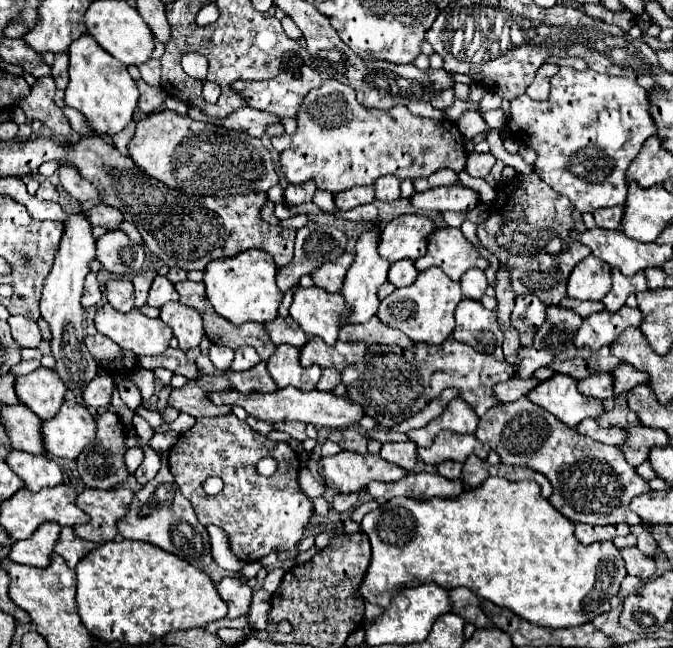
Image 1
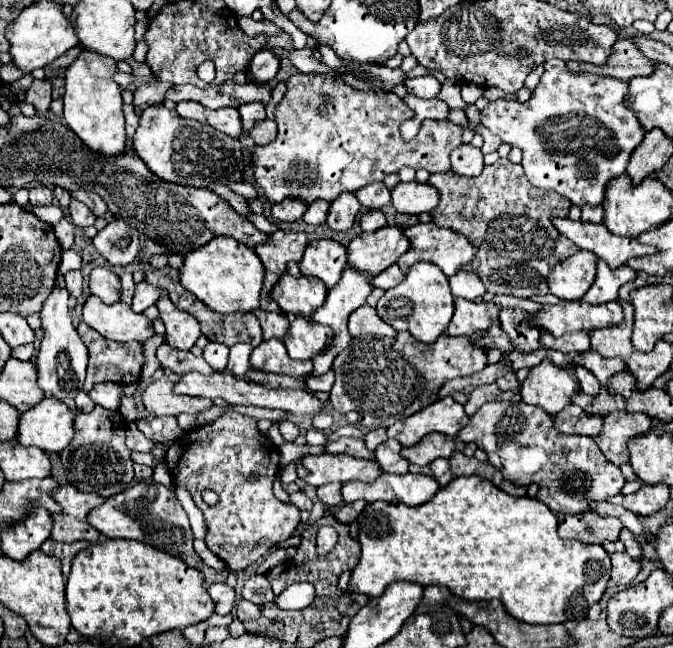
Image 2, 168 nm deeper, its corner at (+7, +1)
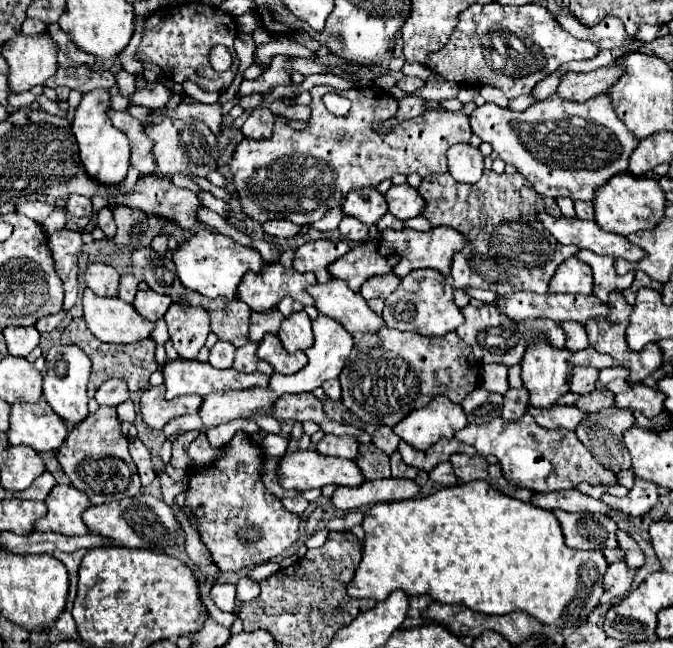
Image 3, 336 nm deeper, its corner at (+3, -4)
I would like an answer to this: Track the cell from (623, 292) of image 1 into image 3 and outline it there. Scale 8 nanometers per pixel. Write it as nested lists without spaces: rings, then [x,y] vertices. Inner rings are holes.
[[[580,250],[576,254],[578,260],[586,262],[594,272],[594,296],[598,296],[602,302],[608,300],[608,294],[612,290],[626,290],[634,282],[634,272],[628,272],[624,276],[616,274],[614,258],[592,254],[590,250]]]

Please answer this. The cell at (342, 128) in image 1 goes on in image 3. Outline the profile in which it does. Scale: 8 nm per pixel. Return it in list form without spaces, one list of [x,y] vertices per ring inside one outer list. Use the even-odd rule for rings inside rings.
[[[314,86],[310,90],[312,94],[312,118],[308,122],[308,128],[298,132],[286,126],[288,118],[278,116],[274,124],[272,136],[266,140],[252,140],[244,138],[236,150],[232,152],[232,160],[228,162],[232,170],[232,182],[236,186],[234,196],[238,198],[242,212],[252,218],[254,222],[268,222],[268,220],[290,220],[298,226],[312,224],[320,220],[330,208],[342,206],[346,194],[352,188],[368,188],[368,186],[378,186],[382,180],[392,178],[394,174],[420,174],[422,178],[430,174],[440,174],[448,170],[446,164],[446,152],[450,146],[458,142],[468,142],[472,136],[472,128],[468,122],[468,116],[464,112],[448,112],[448,110],[428,110],[412,120],[406,120],[398,124],[392,132],[388,134],[378,134],[374,132],[374,124],[388,120],[396,114],[398,102],[382,88],[352,88],[352,90],[330,90],[330,86]],[[326,92],[338,92],[346,96],[352,102],[352,108],[346,116],[334,116],[332,112],[326,110],[322,98]]]

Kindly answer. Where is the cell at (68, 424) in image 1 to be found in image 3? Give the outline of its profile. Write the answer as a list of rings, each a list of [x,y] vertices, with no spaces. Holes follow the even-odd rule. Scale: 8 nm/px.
[[[16,402],[10,412],[10,428],[6,436],[12,444],[30,446],[36,452],[54,452],[62,446],[68,430],[66,424],[48,410],[48,402]]]

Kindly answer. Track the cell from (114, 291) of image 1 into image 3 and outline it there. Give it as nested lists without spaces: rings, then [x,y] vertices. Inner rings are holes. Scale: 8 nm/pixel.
[[[94,262],[86,266],[84,282],[98,296],[116,296],[118,294],[118,278],[120,274],[102,262]]]

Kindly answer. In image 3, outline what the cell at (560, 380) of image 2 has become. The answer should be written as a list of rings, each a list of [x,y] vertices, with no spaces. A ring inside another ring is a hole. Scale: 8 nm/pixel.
[[[538,336],[536,340],[532,340],[526,348],[526,354],[520,362],[522,366],[522,380],[524,386],[530,392],[530,404],[536,408],[548,408],[552,404],[556,404],[556,400],[568,392],[568,376],[572,376],[572,364],[566,360],[570,352],[568,350],[558,350],[554,348],[546,336]]]

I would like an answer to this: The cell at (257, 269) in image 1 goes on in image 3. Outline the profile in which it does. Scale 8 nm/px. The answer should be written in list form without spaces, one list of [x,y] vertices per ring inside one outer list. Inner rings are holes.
[[[198,230],[192,238],[182,242],[174,250],[172,260],[176,264],[180,282],[186,288],[196,290],[208,298],[218,298],[218,296],[234,298],[236,286],[240,284],[242,276],[246,272],[260,272],[260,268],[264,266],[264,260],[260,258],[256,250],[252,250],[250,246],[232,242],[232,238],[222,236],[220,232],[212,232],[212,230]]]

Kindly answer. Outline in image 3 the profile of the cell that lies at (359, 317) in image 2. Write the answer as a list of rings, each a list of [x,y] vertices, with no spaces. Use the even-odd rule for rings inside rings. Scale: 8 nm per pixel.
[[[332,278],[326,284],[314,284],[306,288],[314,298],[314,306],[320,314],[338,320],[350,334],[370,332],[374,334],[382,324],[382,316],[372,312],[360,292],[352,292],[346,282]]]

